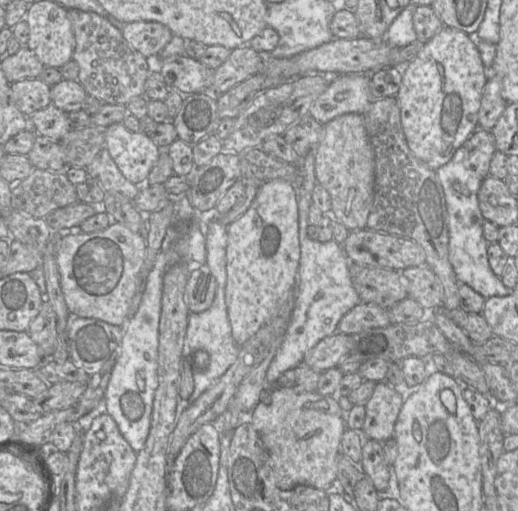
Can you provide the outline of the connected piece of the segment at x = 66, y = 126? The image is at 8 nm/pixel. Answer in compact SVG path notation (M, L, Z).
M51 104L27 117L30 128L33 129L37 136L60 141L72 130L68 114Z

